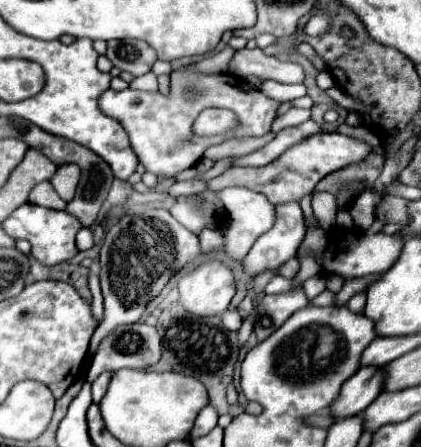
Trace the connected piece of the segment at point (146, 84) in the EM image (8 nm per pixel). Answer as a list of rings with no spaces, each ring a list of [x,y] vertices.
[[[148,72],[148,74],[140,76],[140,78],[134,78],[130,82],[130,88],[132,90],[144,90],[144,92],[156,92],[158,90],[158,78],[156,78],[156,74]]]

